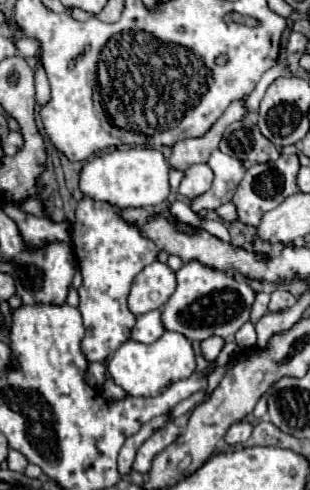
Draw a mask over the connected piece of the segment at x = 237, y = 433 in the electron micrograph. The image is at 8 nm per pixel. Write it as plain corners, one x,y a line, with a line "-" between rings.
241,420
241,422
233,424
233,426
227,430
227,434
225,434
225,442
231,444
231,446
235,446
235,444
243,444
243,442
247,442
251,430
253,430
253,426
251,426
249,422

